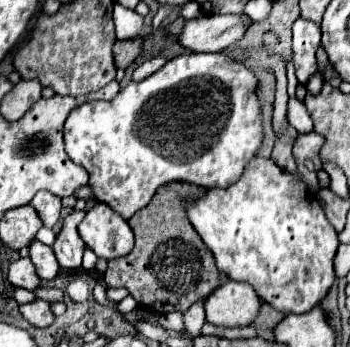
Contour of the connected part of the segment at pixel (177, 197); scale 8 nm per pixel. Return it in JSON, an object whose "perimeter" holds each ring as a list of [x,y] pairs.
{"perimeter":[[[170,183],[154,195],[154,201],[146,209],[130,217],[128,225],[136,235],[136,245],[128,255],[108,261],[104,273],[106,287],[124,287],[138,305],[162,315],[170,311],[184,313],[194,301],[206,299],[216,287],[224,285],[228,277],[218,271],[212,251],[204,245],[186,215],[186,201],[192,203],[204,193],[206,189],[190,183]]]}

